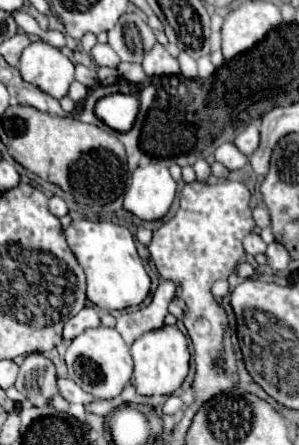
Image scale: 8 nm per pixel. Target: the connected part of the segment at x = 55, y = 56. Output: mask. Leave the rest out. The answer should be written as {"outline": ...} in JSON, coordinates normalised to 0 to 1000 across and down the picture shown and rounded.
{"outline":[[[117,92],[70,119],[64,164],[90,187],[204,222],[251,178],[251,146],[191,106],[151,92]]]}

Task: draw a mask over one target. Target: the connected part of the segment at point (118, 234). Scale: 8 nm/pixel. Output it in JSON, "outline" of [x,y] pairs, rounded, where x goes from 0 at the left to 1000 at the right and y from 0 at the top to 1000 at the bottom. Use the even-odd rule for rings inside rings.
{"outline":[[[251,492],[217,515],[224,546],[291,618],[291,672],[344,699],[411,699],[478,681],[505,654],[505,627],[458,569],[445,524],[378,497]]]}

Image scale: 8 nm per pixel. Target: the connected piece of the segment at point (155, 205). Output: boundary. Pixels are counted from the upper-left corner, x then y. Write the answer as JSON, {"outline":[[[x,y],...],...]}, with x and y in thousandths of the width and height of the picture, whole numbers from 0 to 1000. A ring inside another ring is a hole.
{"outline":[[[505,357],[492,371],[465,371],[445,384],[438,416],[418,429],[411,465],[485,497],[538,492],[579,447],[592,411],[572,398],[565,380],[532,357]]]}

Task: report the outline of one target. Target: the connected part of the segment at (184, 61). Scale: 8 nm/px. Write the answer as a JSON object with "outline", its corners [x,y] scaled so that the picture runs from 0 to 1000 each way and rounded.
{"outline":[[[605,115],[599,119],[599,128],[592,128],[592,137],[599,137],[599,146],[605,146],[605,164],[619,169],[619,173],[659,173],[659,142],[652,142],[652,133],[639,128],[639,124],[625,124],[619,115]]]}

